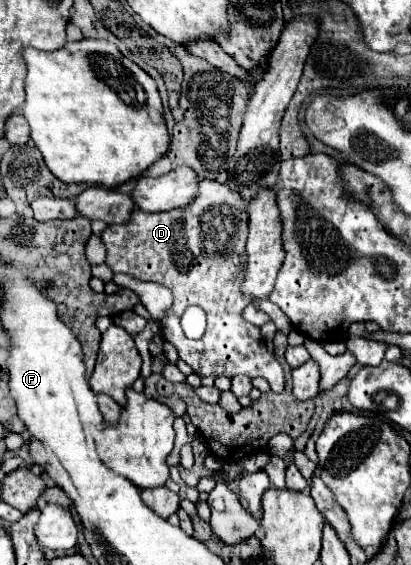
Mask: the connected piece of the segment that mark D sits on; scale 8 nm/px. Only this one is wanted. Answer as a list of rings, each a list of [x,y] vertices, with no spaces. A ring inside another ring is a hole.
[[[200,181],[198,197],[190,205],[182,209],[172,209],[164,213],[144,213],[142,209],[132,213],[130,223],[126,225],[108,225],[102,233],[102,241],[106,245],[106,265],[118,273],[134,275],[140,281],[154,281],[172,291],[174,303],[170,311],[160,321],[160,335],[164,341],[172,343],[180,355],[182,361],[186,361],[200,377],[236,377],[236,375],[248,375],[248,377],[264,377],[272,391],[282,393],[284,391],[284,371],[278,359],[268,353],[264,345],[264,337],[260,335],[260,327],[246,323],[242,319],[242,311],[248,303],[252,303],[242,291],[240,285],[244,281],[246,273],[246,239],[248,239],[248,213],[244,199],[232,191],[228,185],[222,185],[218,181]],[[188,305],[200,305],[208,315],[208,327],[202,339],[188,339],[180,327],[180,317]]]

